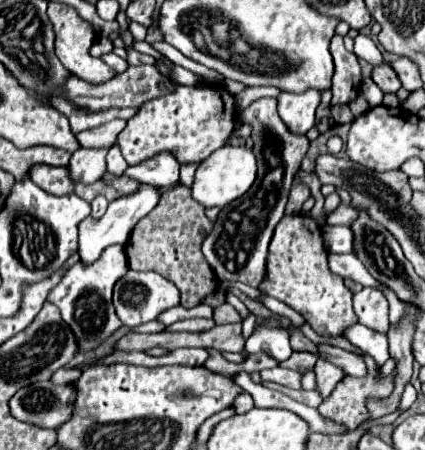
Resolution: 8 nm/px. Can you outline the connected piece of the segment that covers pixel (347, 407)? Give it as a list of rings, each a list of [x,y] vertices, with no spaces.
[[[361,355],[367,365],[365,377],[345,375],[335,387],[333,395],[319,405],[319,411],[325,417],[331,417],[337,423],[345,423],[351,431],[369,419],[365,399],[367,397],[387,397],[393,391],[395,371],[387,377],[381,377],[381,369],[377,367],[371,355]]]

